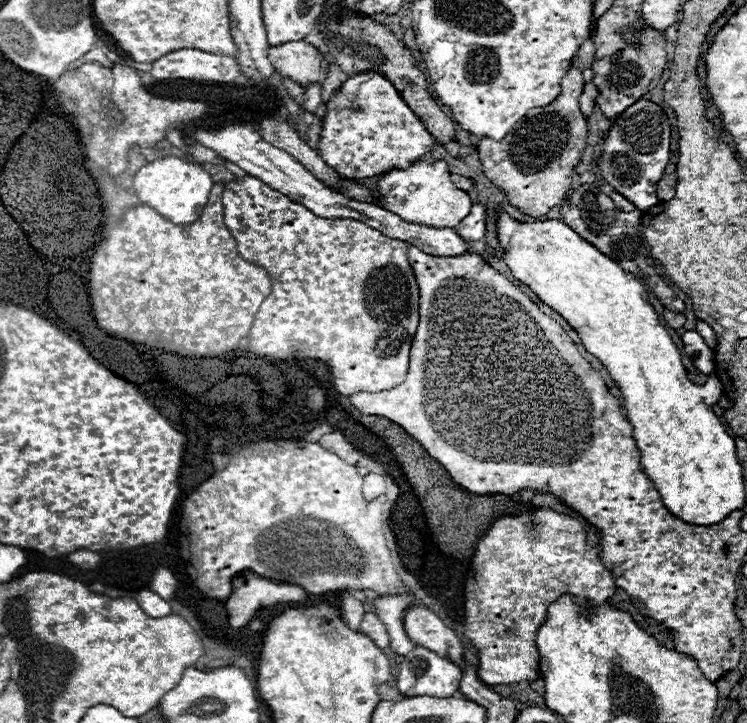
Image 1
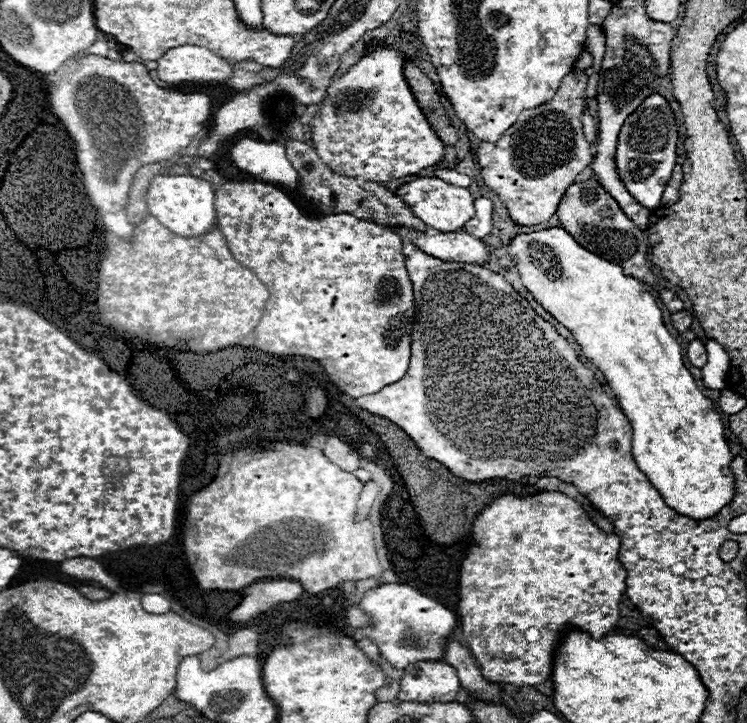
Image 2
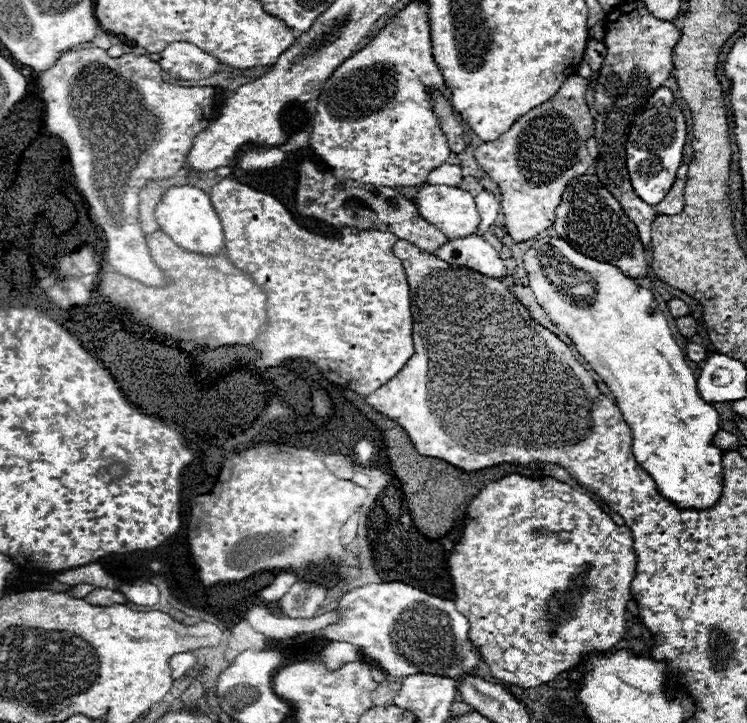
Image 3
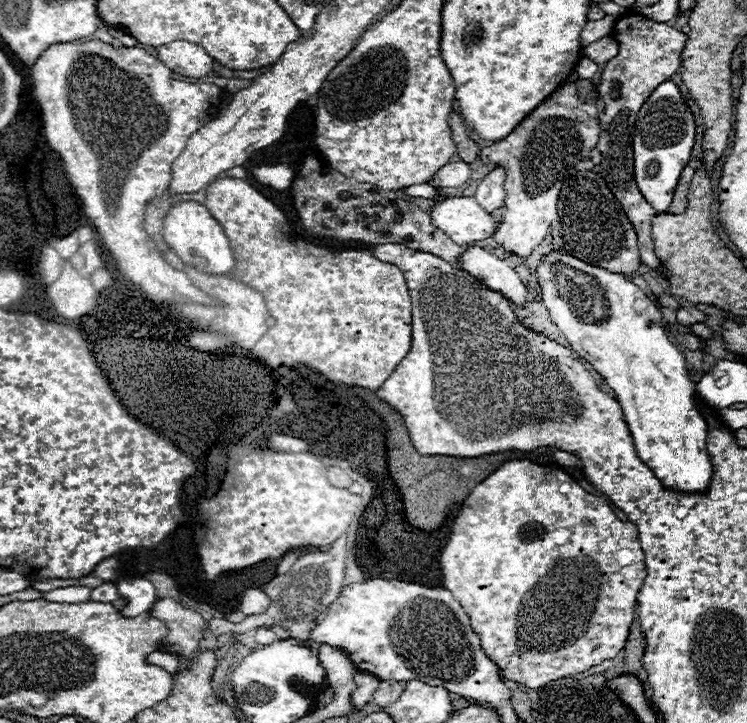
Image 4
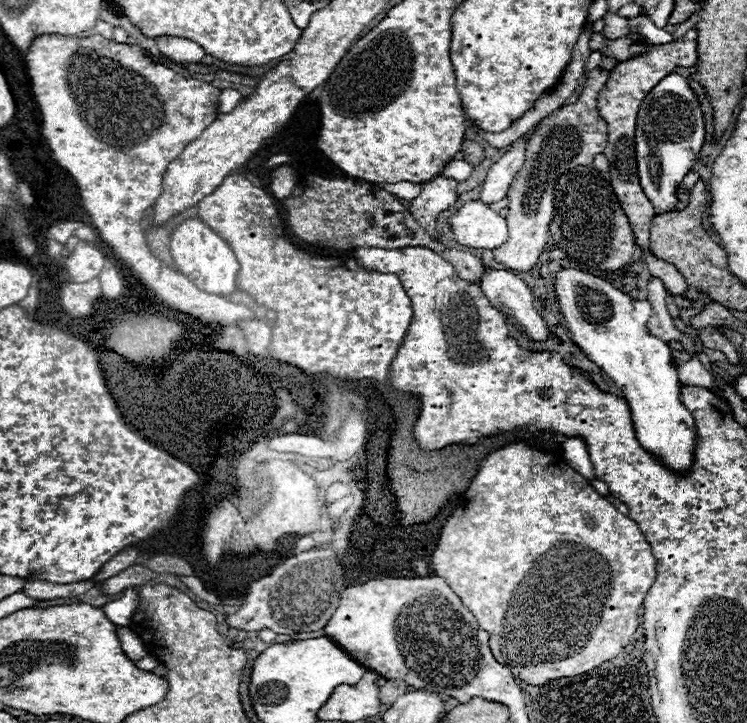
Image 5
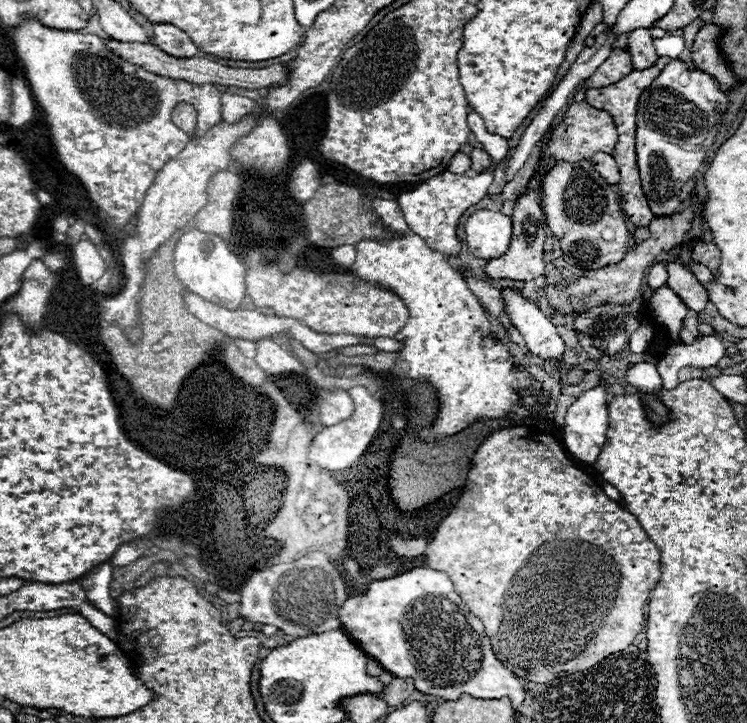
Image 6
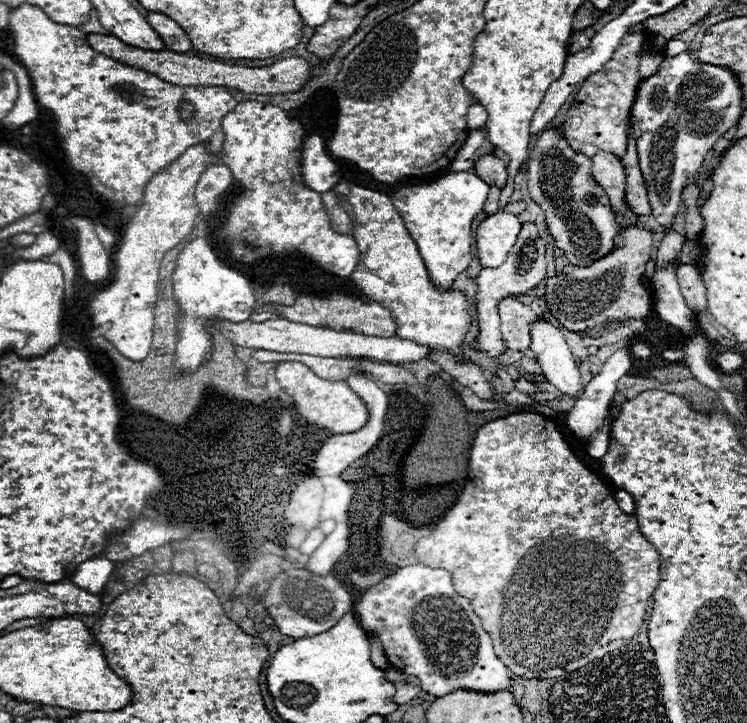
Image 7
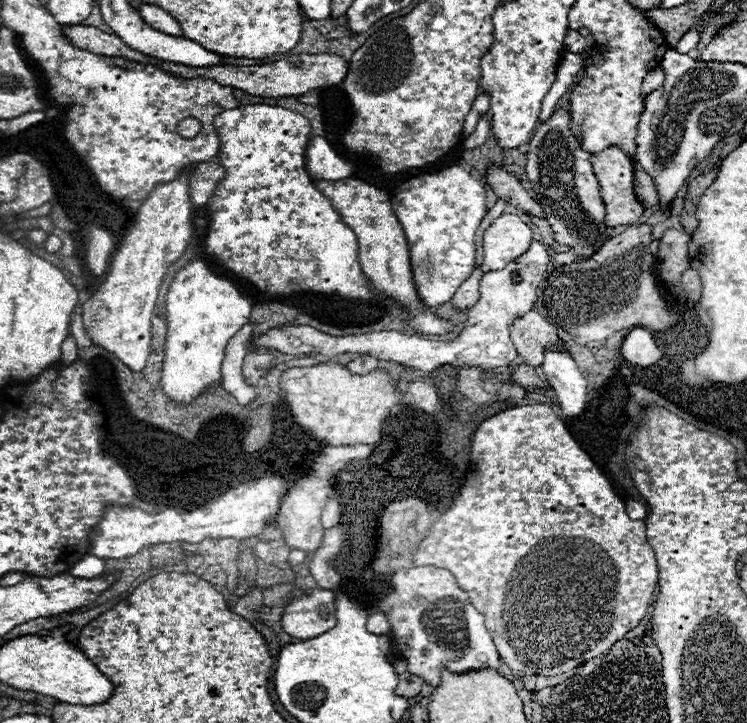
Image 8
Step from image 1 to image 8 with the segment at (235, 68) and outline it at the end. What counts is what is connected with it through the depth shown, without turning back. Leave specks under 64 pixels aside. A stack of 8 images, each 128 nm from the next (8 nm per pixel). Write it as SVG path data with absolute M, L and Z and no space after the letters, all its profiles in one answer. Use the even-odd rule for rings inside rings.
M142 4L138 10L140 10L140 16L144 18L144 22L148 22L148 26L152 26L154 30L164 30L164 34L172 34L172 36L182 34L180 24L166 10L152 6L152 4Z

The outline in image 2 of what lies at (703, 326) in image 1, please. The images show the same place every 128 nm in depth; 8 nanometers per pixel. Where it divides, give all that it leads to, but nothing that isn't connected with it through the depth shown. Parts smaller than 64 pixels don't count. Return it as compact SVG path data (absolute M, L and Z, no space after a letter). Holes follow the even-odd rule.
M706 338L704 346L708 352L708 362L702 368L702 380L708 388L722 390L722 388L726 388L726 374L730 370L730 358L728 358L726 350L712 338Z

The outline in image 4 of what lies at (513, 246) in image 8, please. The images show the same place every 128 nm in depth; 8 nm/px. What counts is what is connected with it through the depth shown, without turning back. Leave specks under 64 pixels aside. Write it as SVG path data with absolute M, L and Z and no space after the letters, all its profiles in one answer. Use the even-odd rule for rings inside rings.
M432 188L432 190L434 190L434 194L432 192L426 194L426 196L430 196L430 200L438 198L438 202L432 206L432 212L430 212L432 224L436 228L440 228L444 234L448 234L456 244L464 246L468 242L480 242L496 230L494 218L490 214L486 214L472 196L452 196L452 198L448 198L448 196L442 196L438 188Z

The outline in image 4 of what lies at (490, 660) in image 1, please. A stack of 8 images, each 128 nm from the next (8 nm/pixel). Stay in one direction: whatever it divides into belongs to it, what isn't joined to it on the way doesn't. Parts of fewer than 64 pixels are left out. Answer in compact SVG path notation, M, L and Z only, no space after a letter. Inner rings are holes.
M510 460L502 464L496 472L492 472L484 482L480 482L470 492L470 496L462 504L458 518L452 524L452 534L448 538L448 544L440 554L440 568L444 574L446 588L454 594L454 598L470 616L470 626L480 636L482 650L502 670L502 676L506 680L512 680L526 688L540 688L546 682L580 674L590 666L614 658L626 646L628 632L634 620L636 594L642 588L642 582L646 578L646 564L644 564L644 554L642 554L636 526L632 522L618 520L606 500L584 492L560 466L556 464L540 466L528 460Z

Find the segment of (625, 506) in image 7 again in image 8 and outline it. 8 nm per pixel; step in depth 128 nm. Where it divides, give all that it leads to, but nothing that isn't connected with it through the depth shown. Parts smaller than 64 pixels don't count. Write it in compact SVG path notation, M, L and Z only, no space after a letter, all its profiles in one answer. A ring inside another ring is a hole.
M628 498L628 500L626 500L626 512L628 512L630 518L644 518L644 516L646 516L646 506L640 504L640 502L634 500L634 498Z

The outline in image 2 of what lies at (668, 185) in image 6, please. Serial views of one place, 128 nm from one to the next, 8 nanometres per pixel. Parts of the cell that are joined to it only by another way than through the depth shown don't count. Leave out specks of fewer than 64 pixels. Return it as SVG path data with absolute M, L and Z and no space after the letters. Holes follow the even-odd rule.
M660 94L648 96L622 124L616 146L616 170L632 198L648 210L658 208L662 202L662 192L676 166L676 142L678 126L670 104Z

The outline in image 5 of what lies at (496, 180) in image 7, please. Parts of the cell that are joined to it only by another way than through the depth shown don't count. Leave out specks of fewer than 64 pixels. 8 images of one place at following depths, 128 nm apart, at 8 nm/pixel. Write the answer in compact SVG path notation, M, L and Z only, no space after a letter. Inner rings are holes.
M464 140L462 142L462 152L464 152L464 160L472 166L476 166L484 160L484 148L480 144L476 144L474 140Z

